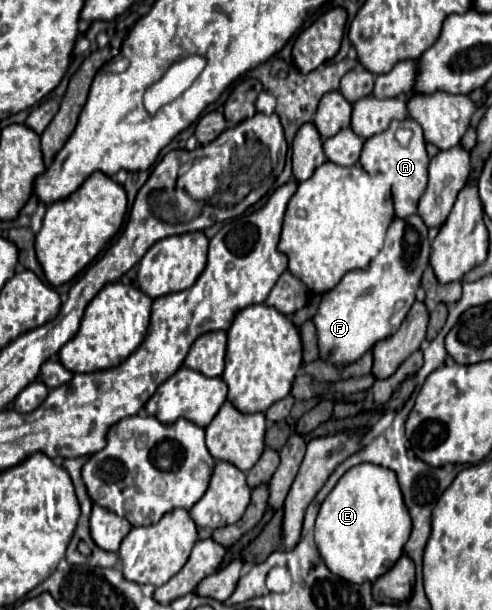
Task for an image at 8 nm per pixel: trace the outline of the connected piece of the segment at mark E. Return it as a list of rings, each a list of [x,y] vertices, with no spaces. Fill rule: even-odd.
[[[361,463],[349,469],[323,501],[315,521],[315,543],[325,565],[345,581],[363,583],[385,575],[403,555],[411,517],[391,469]]]

